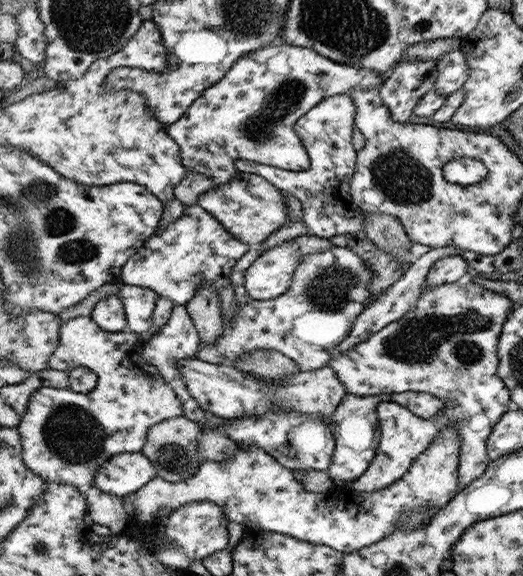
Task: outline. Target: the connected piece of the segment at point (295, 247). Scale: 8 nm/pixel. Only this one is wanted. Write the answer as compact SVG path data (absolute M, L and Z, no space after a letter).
M315 235L298 236L293 240L288 240L279 246L265 251L257 261L245 271L245 287L248 289L248 294L253 296L258 301L265 299L276 299L285 294L293 283L295 271L301 265L305 255L312 255L320 251L330 250L333 243L329 239L322 239Z

